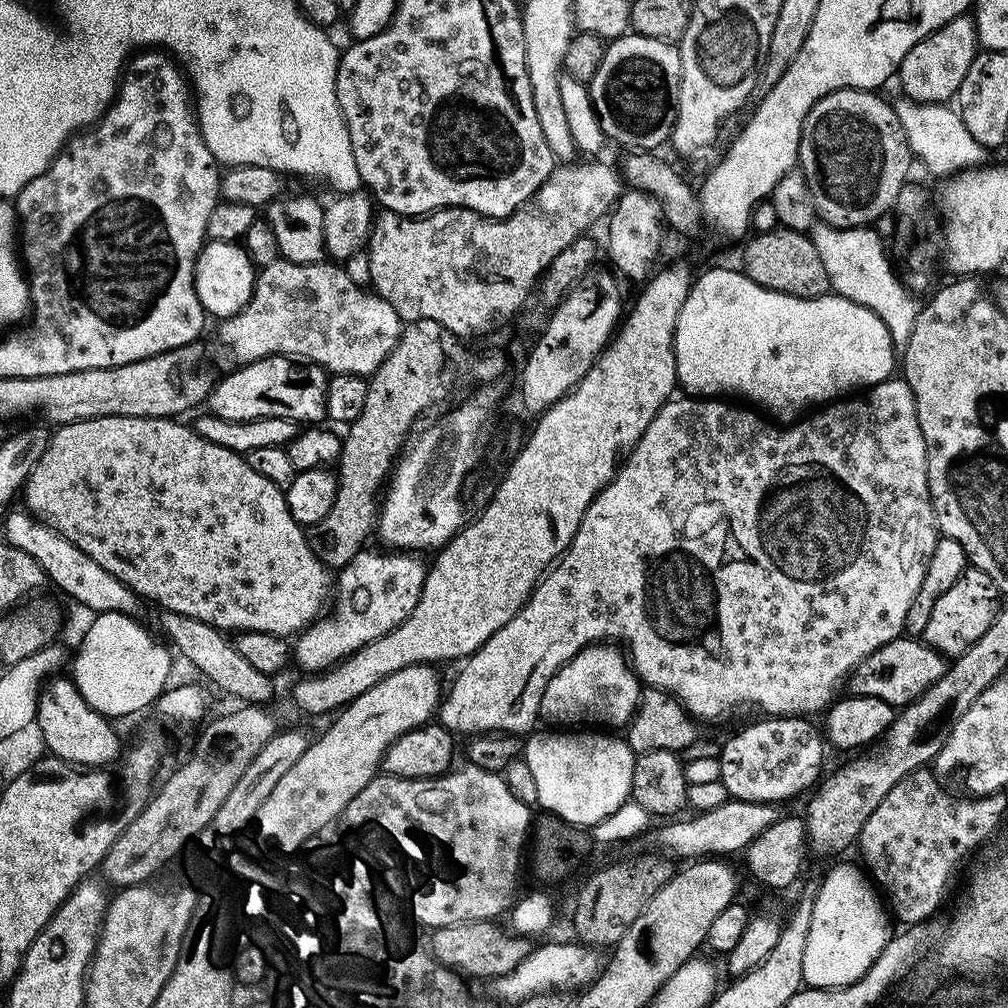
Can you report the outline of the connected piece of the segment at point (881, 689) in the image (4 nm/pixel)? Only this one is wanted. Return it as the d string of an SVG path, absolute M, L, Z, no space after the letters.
M901 634L897 640L886 642L886 646L874 650L874 654L870 654L859 666L852 669L846 688L853 696L878 698L899 710L926 694L926 690L930 690L930 686L934 686L934 682L938 682L945 671L946 657L943 653L931 648L923 639L911 640L908 634Z

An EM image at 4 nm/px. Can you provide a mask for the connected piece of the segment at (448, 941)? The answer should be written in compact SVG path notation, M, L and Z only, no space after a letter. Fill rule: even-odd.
M475 920L451 924L445 928L431 929L430 951L438 962L448 968L455 968L467 977L481 976L491 981L497 976L505 976L514 971L527 956L534 951L531 939L513 934L507 927L499 928L496 920Z

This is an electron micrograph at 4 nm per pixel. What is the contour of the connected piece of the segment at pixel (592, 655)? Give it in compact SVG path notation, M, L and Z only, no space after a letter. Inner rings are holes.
M601 642L584 648L570 662L566 662L550 678L546 690L542 694L540 716L548 719L552 726L599 726L604 730L620 730L627 726L636 708L640 705L642 681L636 675L629 657L620 652L615 643Z

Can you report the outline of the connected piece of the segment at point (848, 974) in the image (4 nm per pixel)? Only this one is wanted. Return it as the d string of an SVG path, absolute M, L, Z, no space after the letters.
M840 864L830 869L812 900L806 958L802 958L804 984L809 988L841 988L853 984L870 970L870 962L882 954L890 939L889 909L867 871L856 864Z

